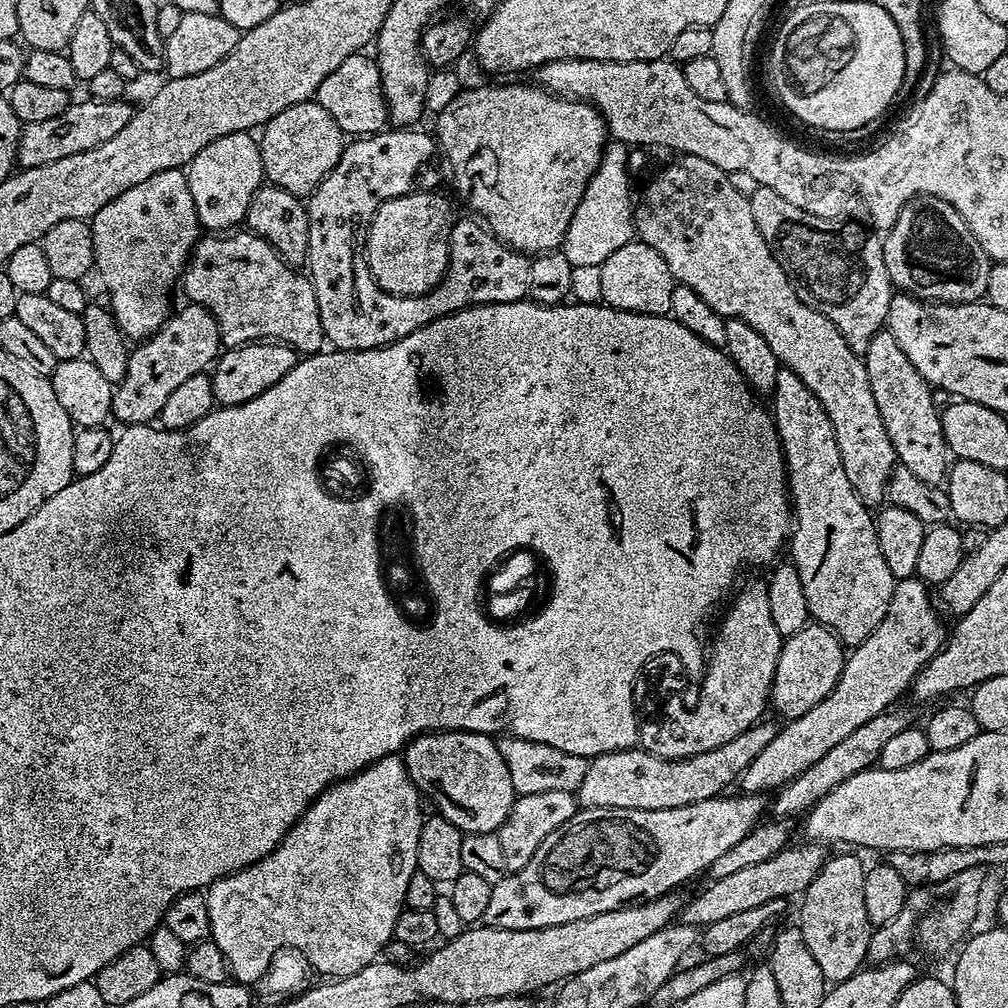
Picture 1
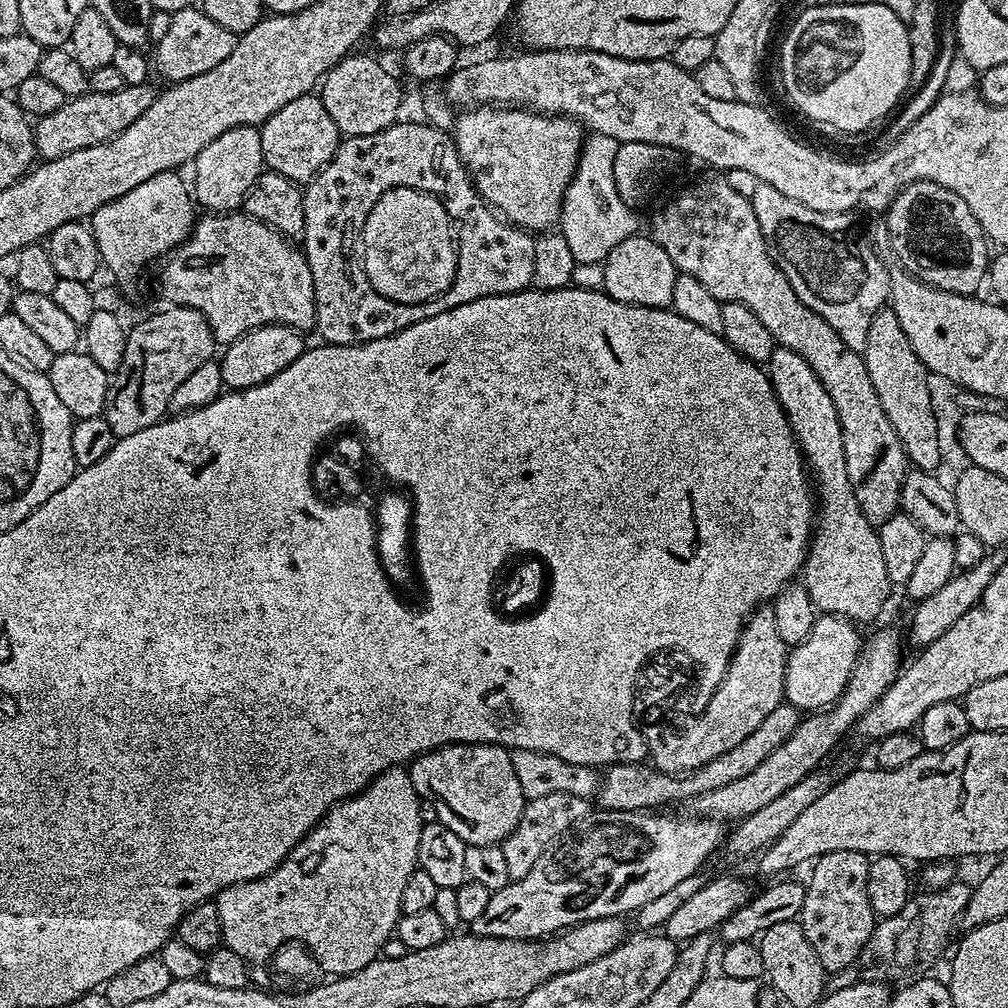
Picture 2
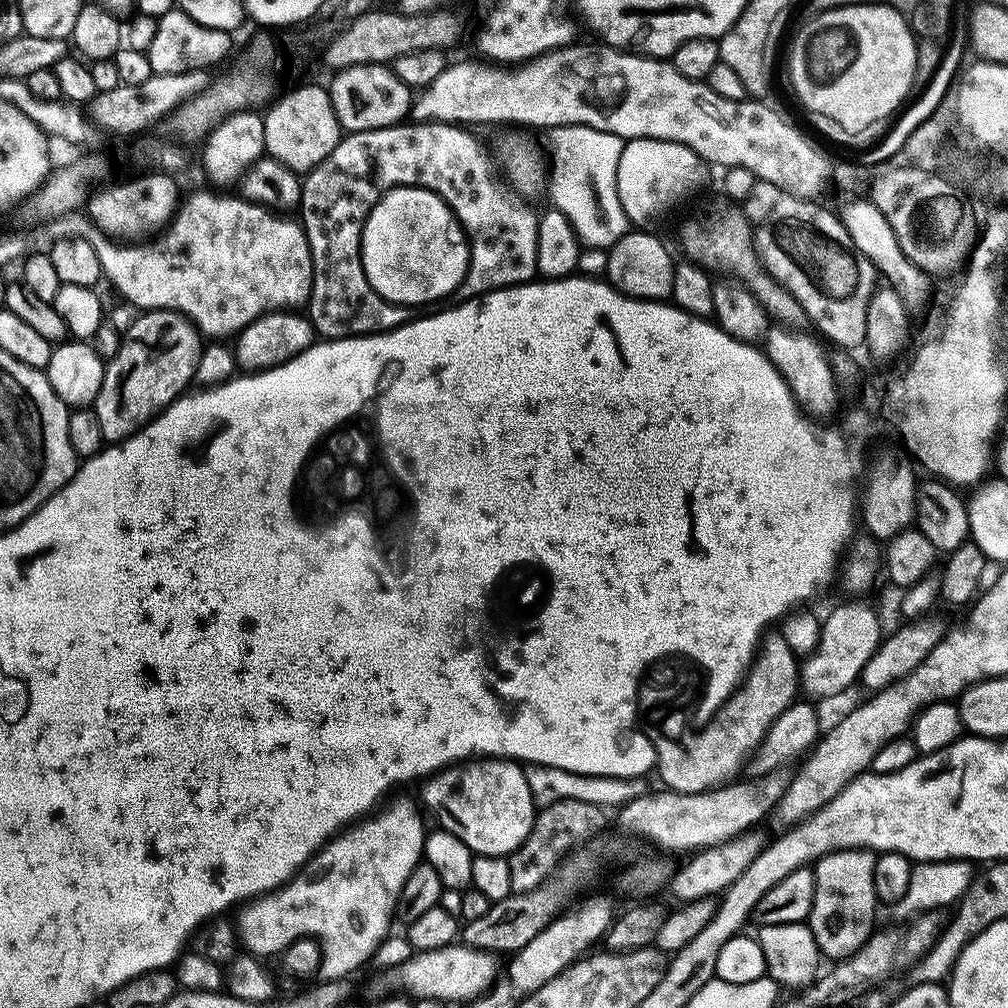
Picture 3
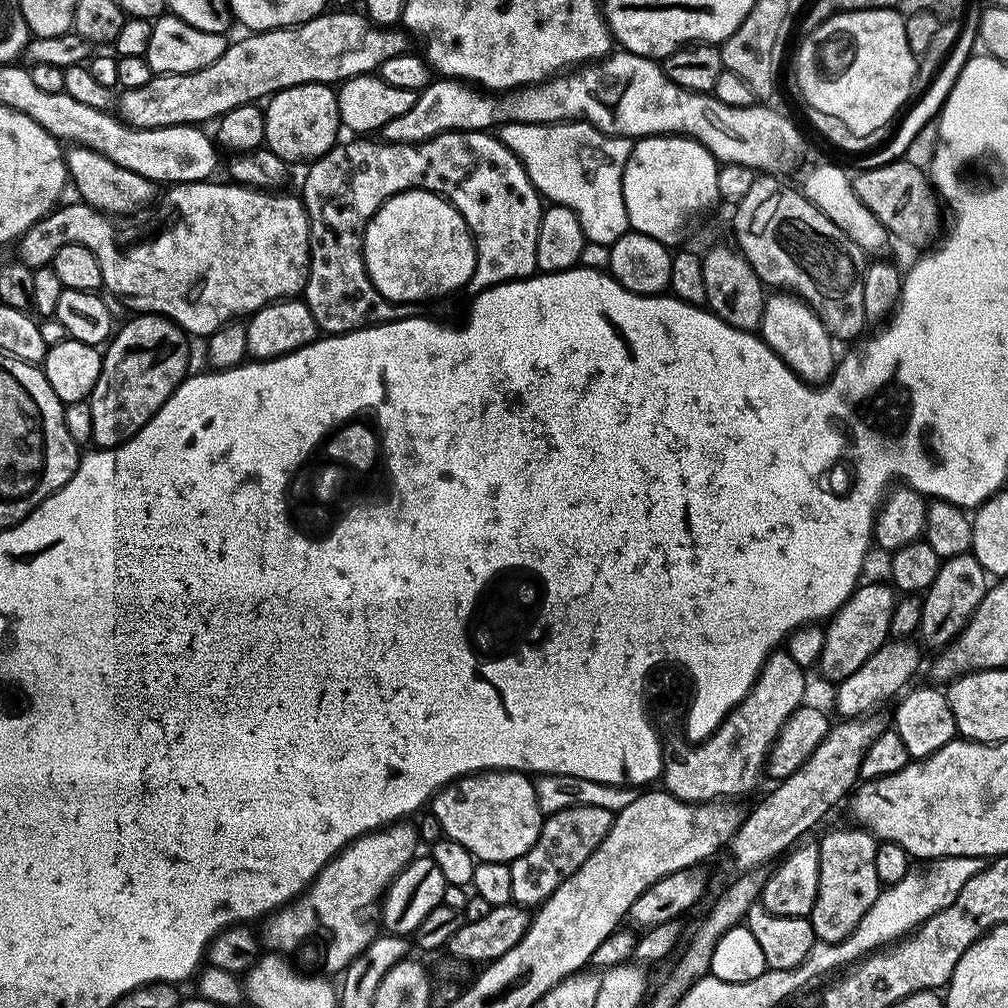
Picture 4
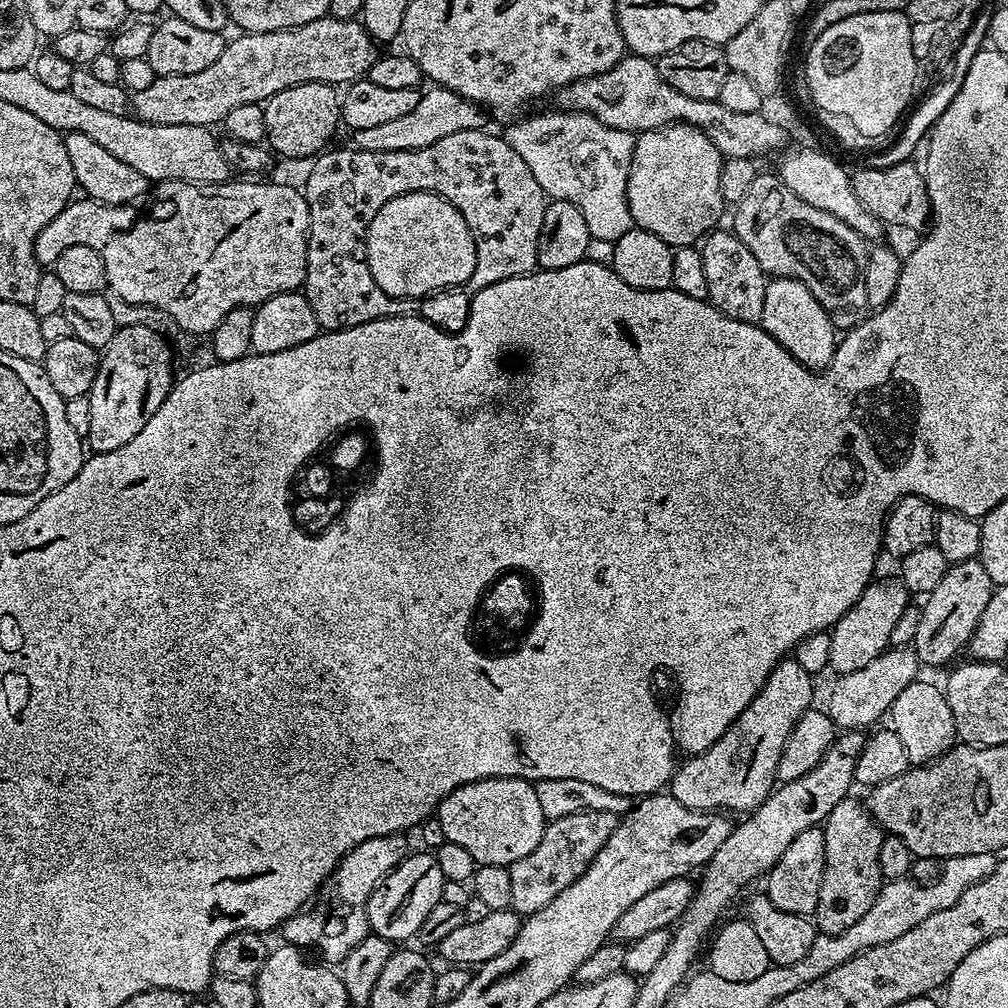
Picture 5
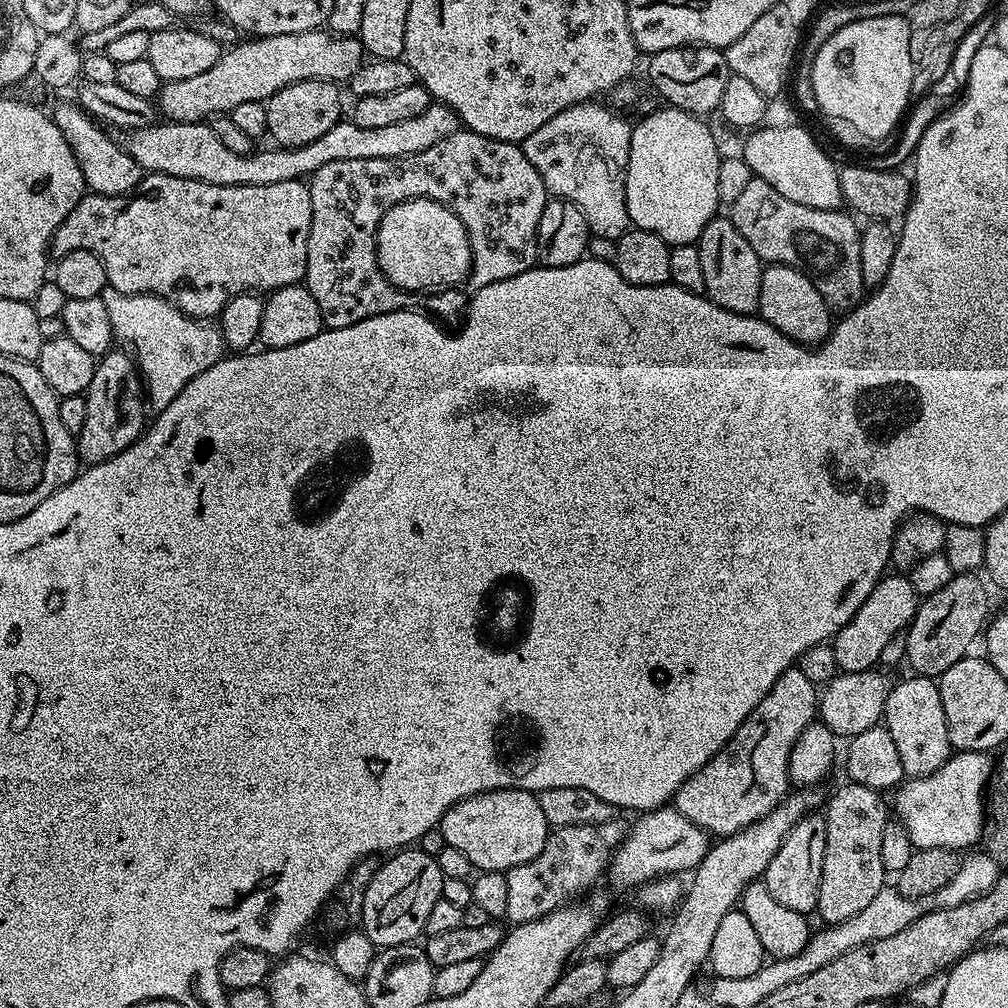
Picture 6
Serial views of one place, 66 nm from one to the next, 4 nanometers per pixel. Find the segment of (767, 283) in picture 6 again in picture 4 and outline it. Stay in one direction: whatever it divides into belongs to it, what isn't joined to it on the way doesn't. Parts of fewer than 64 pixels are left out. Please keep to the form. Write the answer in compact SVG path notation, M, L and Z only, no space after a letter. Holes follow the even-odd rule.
M792 294L776 296L778 297L769 297L764 301L764 317L758 329L759 335L800 380L812 386L823 385L831 380L838 360L838 356L832 353L833 337L809 304Z

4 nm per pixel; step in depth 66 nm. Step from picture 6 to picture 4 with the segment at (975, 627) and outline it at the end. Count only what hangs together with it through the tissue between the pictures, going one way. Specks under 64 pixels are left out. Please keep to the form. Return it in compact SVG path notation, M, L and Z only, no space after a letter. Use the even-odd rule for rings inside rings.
M965 554L947 557L941 563L931 587L923 595L919 631L925 632L934 643L940 644L939 646L951 644L968 625L968 620L975 614L989 587L990 577L976 556Z

